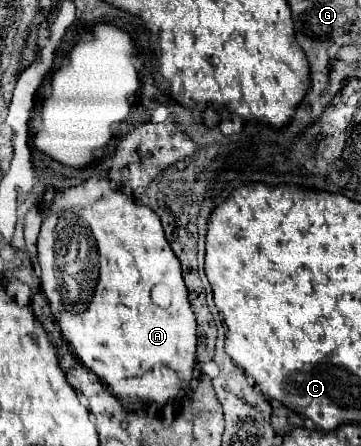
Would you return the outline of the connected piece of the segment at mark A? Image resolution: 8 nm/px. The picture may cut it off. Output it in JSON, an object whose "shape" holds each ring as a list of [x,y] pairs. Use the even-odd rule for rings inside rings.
{"shape":[[[91,177],[77,187],[61,189],[55,193],[41,225],[37,259],[41,267],[41,289],[51,303],[51,313],[57,317],[61,333],[81,363],[103,379],[127,409],[135,411],[149,403],[163,407],[167,401],[181,401],[185,397],[193,379],[197,325],[179,259],[173,255],[159,215],[153,209],[137,207],[125,193],[111,189],[111,181],[103,177]],[[121,389],[137,389],[137,395],[125,395]]]}

